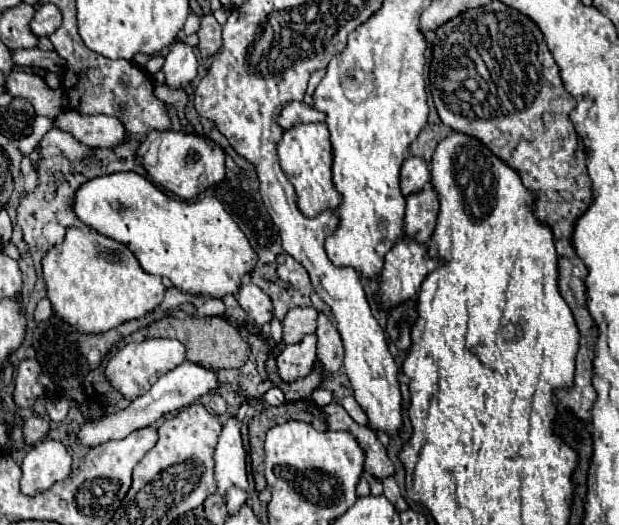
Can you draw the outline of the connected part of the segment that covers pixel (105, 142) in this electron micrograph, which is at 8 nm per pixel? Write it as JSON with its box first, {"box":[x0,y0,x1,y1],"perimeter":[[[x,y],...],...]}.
{"box":[56,111,126,149],"perimeter":[[[66,111],[56,117],[56,127],[72,133],[78,141],[92,149],[112,149],[126,137],[120,119],[112,119],[110,115],[78,115],[76,111]]]}

